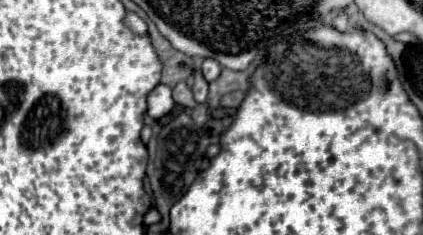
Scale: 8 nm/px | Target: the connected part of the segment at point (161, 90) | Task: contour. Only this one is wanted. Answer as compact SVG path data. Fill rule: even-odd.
M158 85L150 91L148 95L148 115L152 119L160 119L164 115L168 115L174 109L174 101L172 101L172 89L168 85Z

